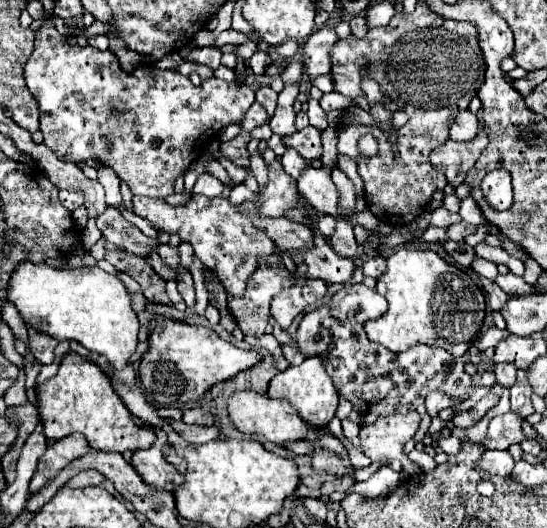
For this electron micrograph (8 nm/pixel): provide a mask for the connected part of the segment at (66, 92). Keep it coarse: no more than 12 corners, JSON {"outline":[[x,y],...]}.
{"outline":[[45,21],[25,63],[45,145],[167,197],[255,91],[125,73]]}

